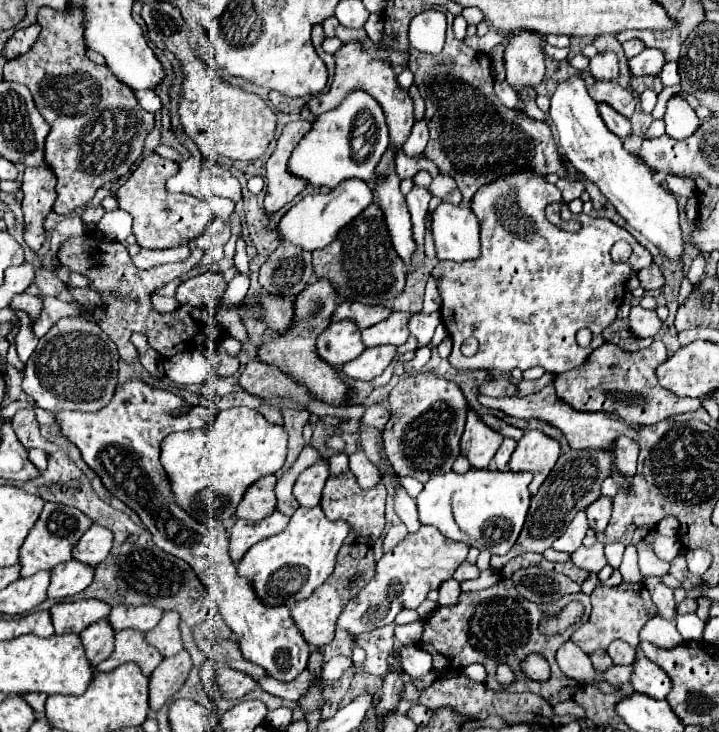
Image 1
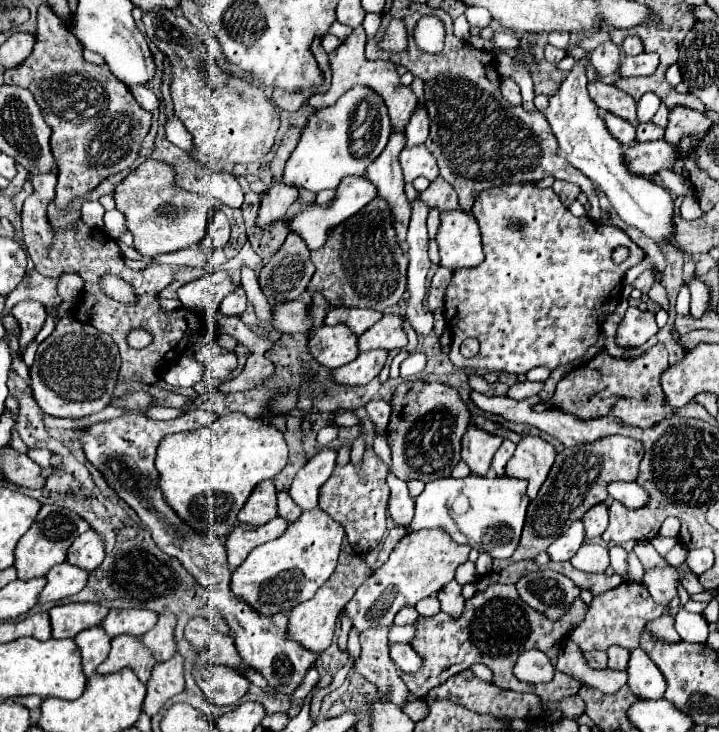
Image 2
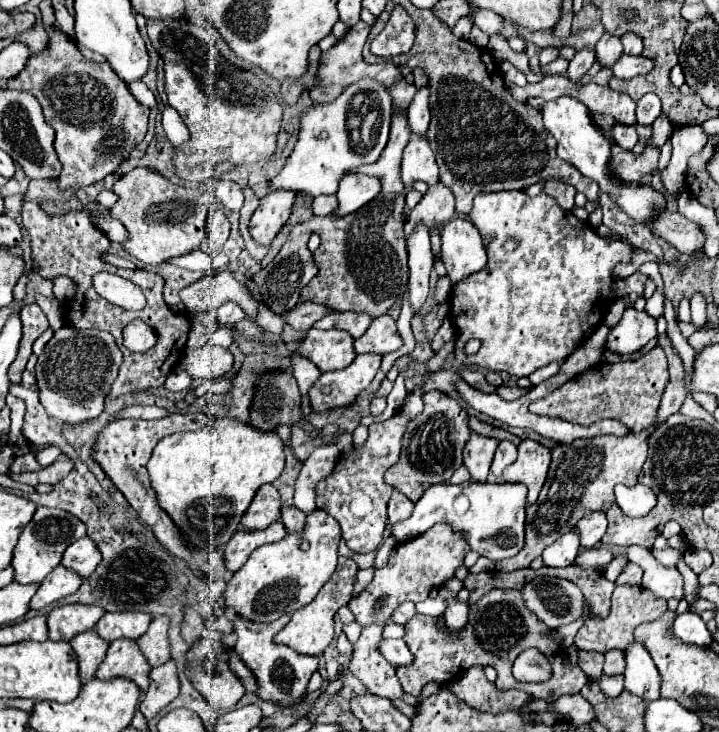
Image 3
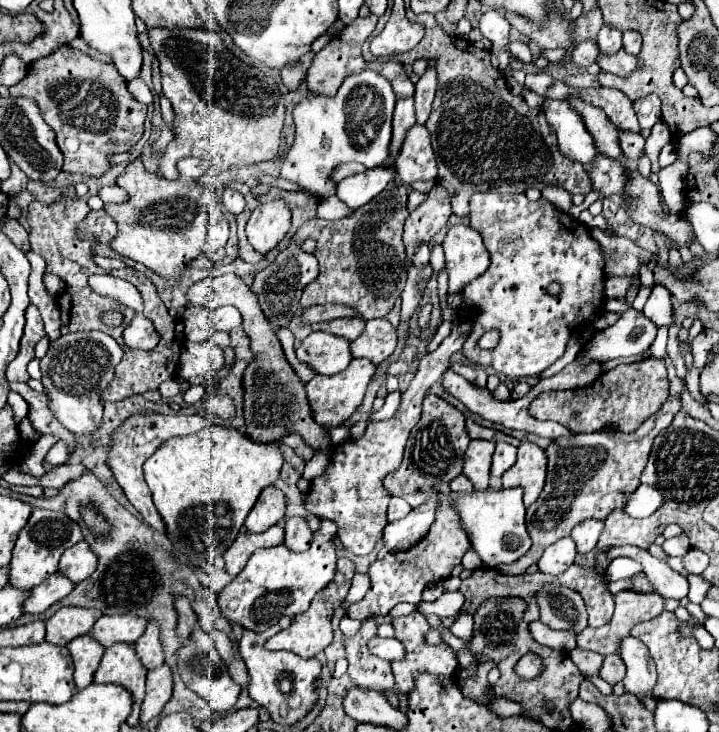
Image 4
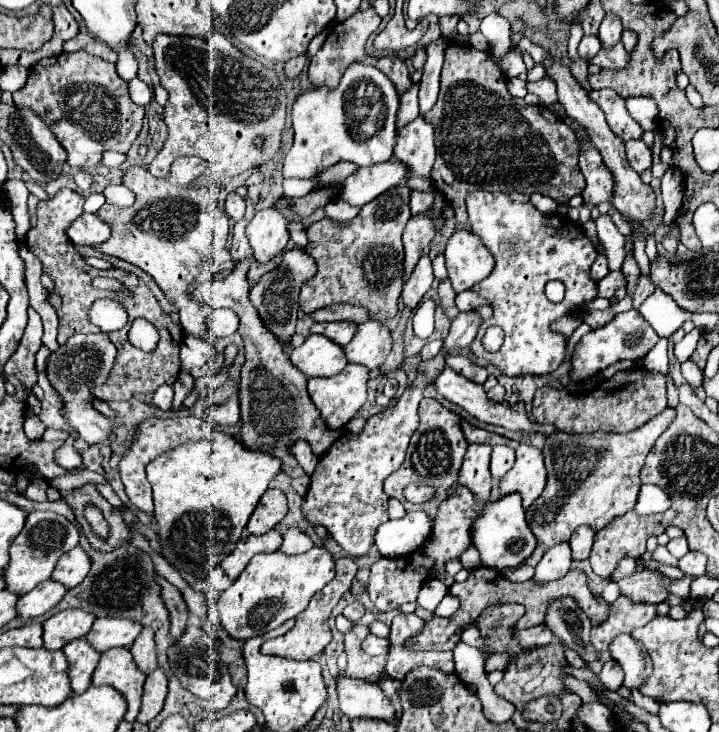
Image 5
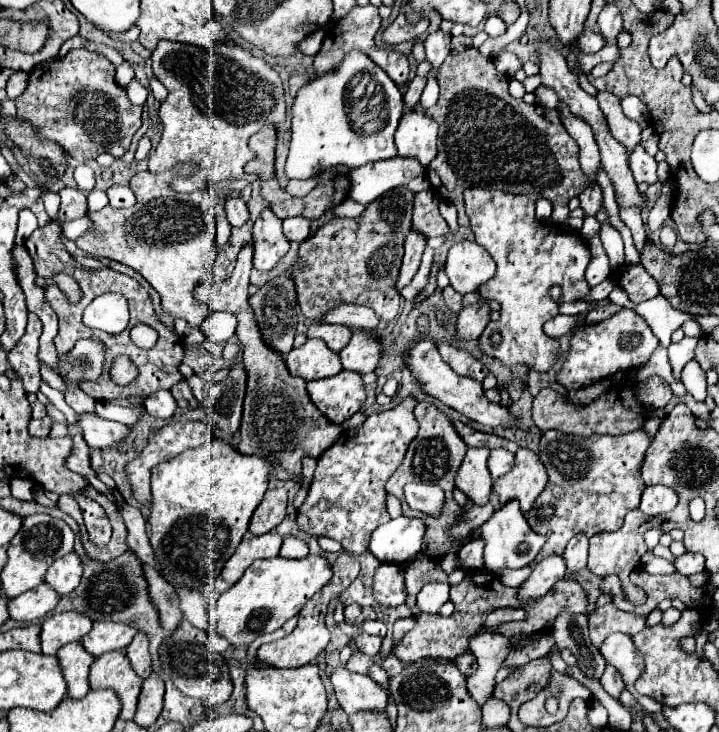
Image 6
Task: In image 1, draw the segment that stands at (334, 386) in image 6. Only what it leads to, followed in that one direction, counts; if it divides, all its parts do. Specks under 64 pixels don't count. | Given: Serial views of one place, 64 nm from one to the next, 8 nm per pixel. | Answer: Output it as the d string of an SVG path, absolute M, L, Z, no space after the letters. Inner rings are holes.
M392 344L366 348L358 358L344 364L342 372L354 380L372 380L390 366L394 356L396 356L396 346Z

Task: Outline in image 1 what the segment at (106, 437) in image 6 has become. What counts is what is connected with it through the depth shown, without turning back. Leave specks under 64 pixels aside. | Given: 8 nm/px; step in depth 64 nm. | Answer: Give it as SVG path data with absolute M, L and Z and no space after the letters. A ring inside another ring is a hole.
M84 316L60 318L48 334L44 334L24 366L24 392L36 406L48 412L84 410L96 412L104 408L118 384L118 350L116 344L100 330L96 322Z

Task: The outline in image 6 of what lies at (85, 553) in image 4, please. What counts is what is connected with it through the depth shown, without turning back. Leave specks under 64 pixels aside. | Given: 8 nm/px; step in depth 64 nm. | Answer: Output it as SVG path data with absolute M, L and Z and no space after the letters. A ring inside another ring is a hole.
M70 552L68 556L56 560L52 568L48 568L48 576L44 580L64 596L80 584L82 574L84 574L84 566L80 556L76 552Z

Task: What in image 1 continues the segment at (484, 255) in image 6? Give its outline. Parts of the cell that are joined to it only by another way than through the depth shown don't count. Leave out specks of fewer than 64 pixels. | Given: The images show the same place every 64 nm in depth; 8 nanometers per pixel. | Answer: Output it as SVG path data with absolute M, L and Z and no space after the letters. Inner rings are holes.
M442 202L432 212L432 234L438 260L464 262L480 254L478 220L468 206Z

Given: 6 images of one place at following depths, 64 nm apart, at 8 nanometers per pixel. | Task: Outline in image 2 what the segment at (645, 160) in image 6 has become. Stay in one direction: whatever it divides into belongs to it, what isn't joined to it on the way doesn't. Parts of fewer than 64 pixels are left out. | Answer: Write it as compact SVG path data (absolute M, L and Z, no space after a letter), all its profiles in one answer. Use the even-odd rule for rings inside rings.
M604 112L604 122L606 122L606 128L612 132L612 136L616 136L616 140L620 140L620 144L628 144L636 138L636 128L628 120L624 120L612 112Z

